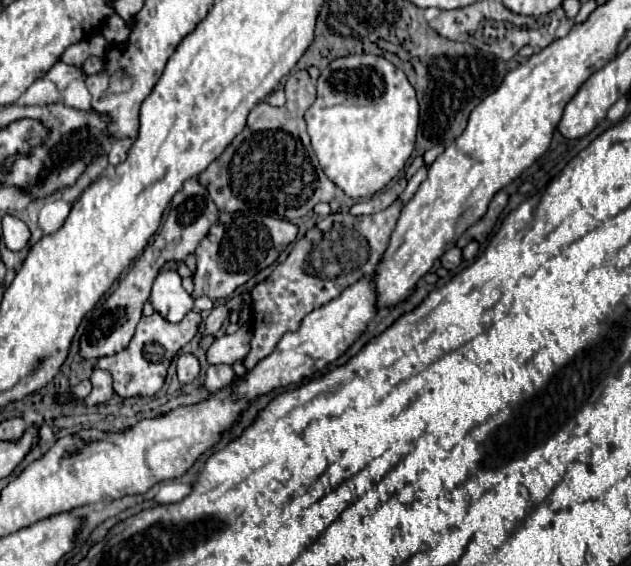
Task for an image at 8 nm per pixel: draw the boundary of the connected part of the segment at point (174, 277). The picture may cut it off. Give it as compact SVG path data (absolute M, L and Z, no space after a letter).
M167 269L157 275L149 301L169 323L179 323L193 309L193 297L183 289L181 277Z

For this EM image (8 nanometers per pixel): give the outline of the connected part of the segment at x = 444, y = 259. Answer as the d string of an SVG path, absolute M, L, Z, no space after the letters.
M456 246L448 249L443 256L440 258L442 267L448 271L454 270L457 268L457 265L460 265L462 262L462 251Z

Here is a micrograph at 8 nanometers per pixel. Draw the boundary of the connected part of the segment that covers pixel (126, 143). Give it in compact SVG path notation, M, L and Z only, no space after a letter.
M125 138L113 141L111 149L108 152L108 161L112 166L123 162L127 157L127 152L131 145L134 143L135 139Z

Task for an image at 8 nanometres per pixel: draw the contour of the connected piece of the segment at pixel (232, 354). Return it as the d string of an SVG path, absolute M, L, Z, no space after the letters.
M241 327L239 331L231 333L231 335L217 337L207 351L209 363L213 363L213 365L217 365L217 363L233 365L235 361L245 359L247 351L249 351L249 339L251 339L249 327Z

